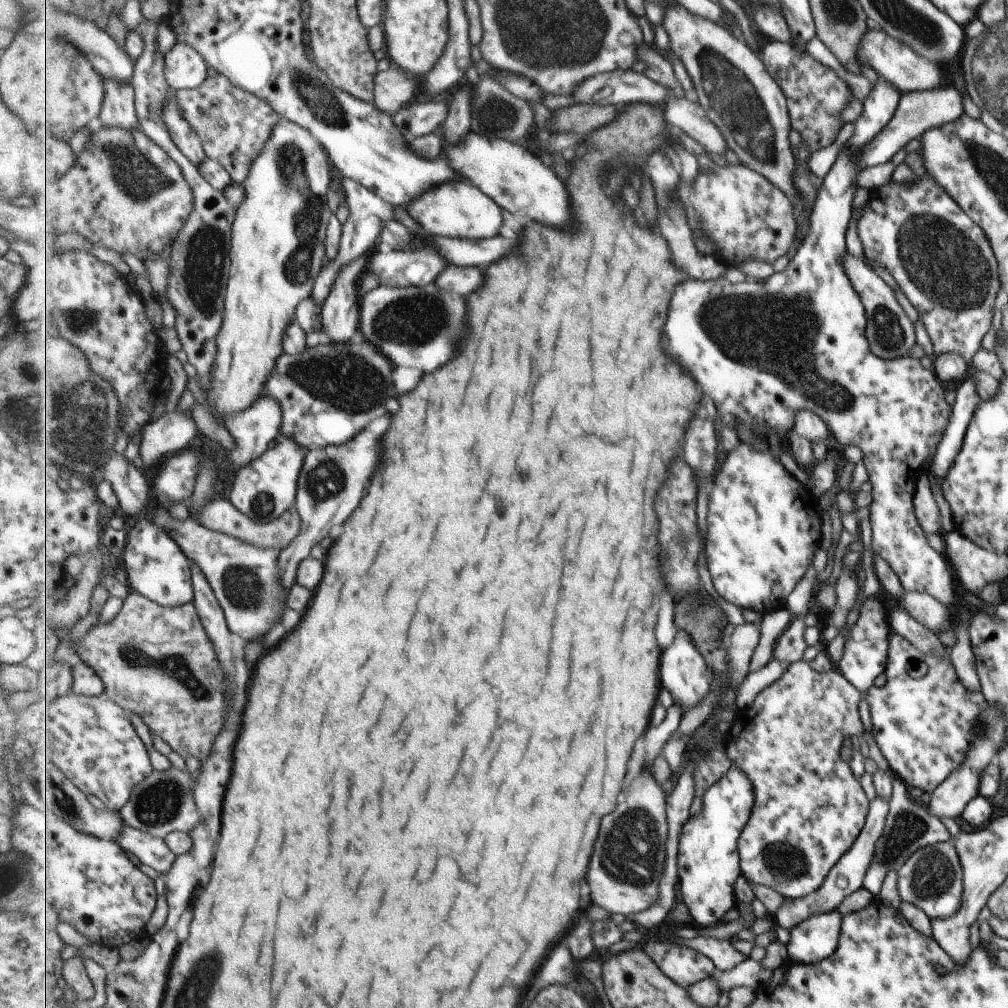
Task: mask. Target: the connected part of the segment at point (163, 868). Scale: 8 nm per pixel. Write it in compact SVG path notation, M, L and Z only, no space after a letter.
M124 826L119 841L127 852L131 852L144 864L158 870L165 877L178 861L174 850L170 849L164 838L157 838L148 832Z

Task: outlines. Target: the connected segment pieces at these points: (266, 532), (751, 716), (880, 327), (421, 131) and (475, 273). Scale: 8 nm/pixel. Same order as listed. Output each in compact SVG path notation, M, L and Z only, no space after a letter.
M214 498L208 508L204 508L200 512L200 518L198 518L199 524L216 530L230 534L230 536L236 536L236 538L242 538L254 546L260 546L260 548L274 548L274 550L287 549L297 538L302 530L302 517L298 507L294 505L289 508L284 516L276 522L256 522L250 516L240 512L238 508L232 503L231 498Z
M808 661L793 663L788 672L767 690L763 690L751 707L746 707L737 712L735 721L731 724L727 734L727 753L732 759L733 766L741 769L754 783L756 793L756 804L742 836L739 840L739 849L742 856L744 876L749 882L758 885L767 885L774 888L786 899L804 898L817 892L826 882L827 876L834 870L839 861L846 855L856 842L862 837L868 817L869 801L864 796L864 790L860 788L860 782L852 776L850 768L846 762L840 758L840 748L846 736L860 736L863 734L862 722L858 718L858 702L860 702L860 692L847 680L843 674L838 674L835 669L829 672L819 672Z
M847 254L845 259L848 277L851 278L855 289L858 290L859 297L862 298L863 305L866 306L867 314L867 340L870 344L871 352L883 360L908 356L910 349L916 344L915 324L898 302L894 290L872 270L869 264Z
M418 102L407 105L395 115L396 124L408 139L440 130L446 123L448 102Z
M450 264L436 280L440 288L448 292L456 292L460 296L470 296L474 290L478 290L484 284L484 272L482 268L460 268Z

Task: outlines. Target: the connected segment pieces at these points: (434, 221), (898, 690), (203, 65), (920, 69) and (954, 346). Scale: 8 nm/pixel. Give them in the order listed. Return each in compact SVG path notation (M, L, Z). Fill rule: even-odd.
M456 180L432 188L412 204L407 206L409 214L434 235L458 238L494 238L500 234L504 226L504 214L496 200L492 200L488 194L484 194L474 184Z
M891 633L888 636L888 651L886 669L884 670L886 683L881 688L871 687L866 693L870 718L872 722L871 733L876 740L878 748L890 765L890 770L895 776L904 782L906 787L920 788L924 792L935 791L940 784L947 780L960 764L964 763L964 756L968 754L968 748L974 740L972 726L976 724L976 718L986 708L986 700L982 692L970 692L960 684L960 678L956 674L956 668L950 661L949 649L944 648L942 654L932 656L920 652L914 644L898 634ZM920 658L926 662L928 672L924 674L924 680L912 680L906 672L906 662Z
M179 43L165 55L168 82L175 92L199 88L208 77L208 60L194 46Z
M870 28L868 36L864 36L863 38L860 47L860 60L858 62L859 64L868 64L870 68L873 68L879 76L888 80L901 94L913 91L930 91L934 90L934 88L946 88L945 86L947 85L945 68L944 76L942 76L938 64L934 64L934 62L930 62L930 60L924 60L924 58L922 58L918 52L914 52L908 44L903 44L900 40L895 40L887 36L883 31L878 32L878 30L872 28Z
M919 171L917 175L920 177L914 184L891 181L874 192L856 221L858 236L865 258L886 268L918 311L934 347L934 356L956 352L971 364L985 334L993 328L993 311L1001 295L998 264L984 230L928 174Z

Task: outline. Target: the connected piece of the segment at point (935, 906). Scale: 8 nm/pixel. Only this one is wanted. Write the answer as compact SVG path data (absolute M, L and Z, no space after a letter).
M951 839L948 842L940 842L916 850L898 870L898 892L902 902L910 902L918 906L930 920L950 918L961 906L962 880L960 860Z

